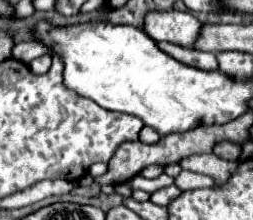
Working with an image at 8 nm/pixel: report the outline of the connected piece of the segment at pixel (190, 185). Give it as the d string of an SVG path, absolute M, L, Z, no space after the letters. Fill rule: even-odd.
M181 171L179 177L175 179L175 185L181 191L189 191L189 189L203 189L203 187L211 187L211 179L207 175L199 175L193 171Z

